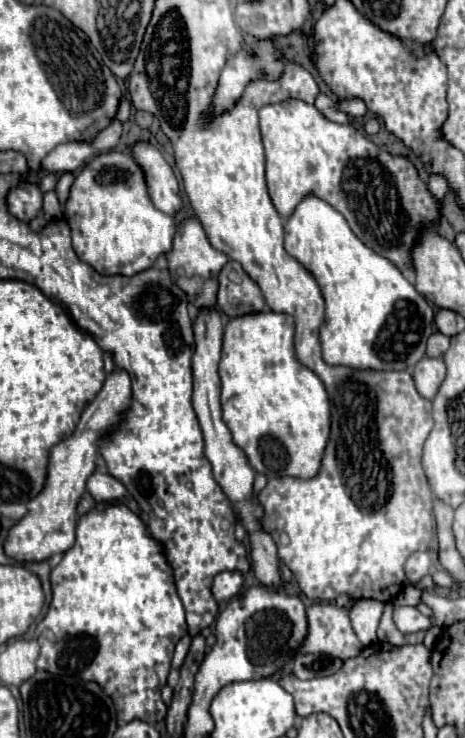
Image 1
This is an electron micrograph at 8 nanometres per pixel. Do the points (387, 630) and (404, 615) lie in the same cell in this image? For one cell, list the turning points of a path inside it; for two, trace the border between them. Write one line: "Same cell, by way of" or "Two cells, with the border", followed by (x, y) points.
Two cells, with the border (394, 604), (393, 621), (400, 632), (413, 634), (425, 631)

